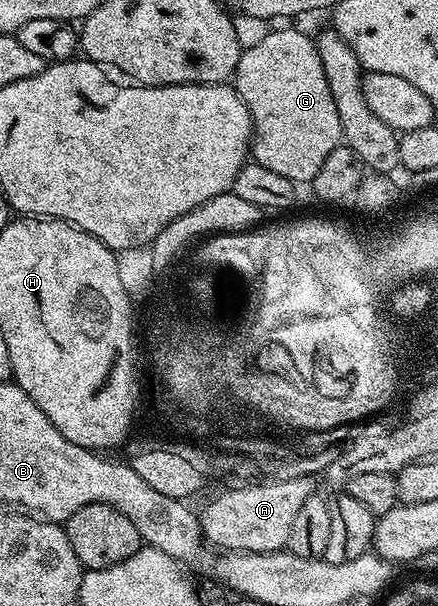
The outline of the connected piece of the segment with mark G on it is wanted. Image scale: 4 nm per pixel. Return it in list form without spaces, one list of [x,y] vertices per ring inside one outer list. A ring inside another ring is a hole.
[[[279,28],[276,32],[267,32],[260,38],[256,44],[251,44],[242,49],[239,54],[239,61],[235,67],[233,77],[233,87],[235,93],[245,102],[245,106],[251,115],[251,151],[254,163],[265,166],[269,170],[273,170],[277,174],[283,175],[284,178],[296,182],[309,182],[317,174],[317,170],[321,170],[321,166],[325,163],[325,158],[329,158],[332,150],[340,147],[343,131],[341,130],[341,118],[337,118],[337,106],[333,103],[333,94],[329,90],[329,82],[325,82],[325,70],[321,66],[321,54],[317,50],[315,40],[307,37],[305,33],[298,32],[295,28]]]

